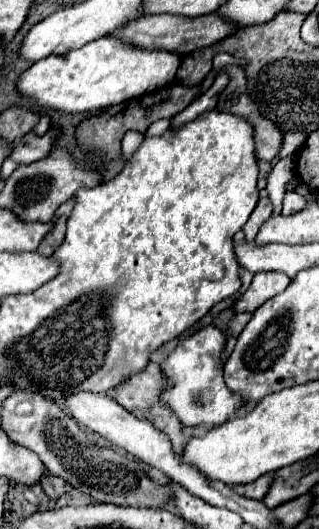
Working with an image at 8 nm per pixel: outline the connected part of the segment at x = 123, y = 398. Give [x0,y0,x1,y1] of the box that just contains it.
[111,362,193,454]

